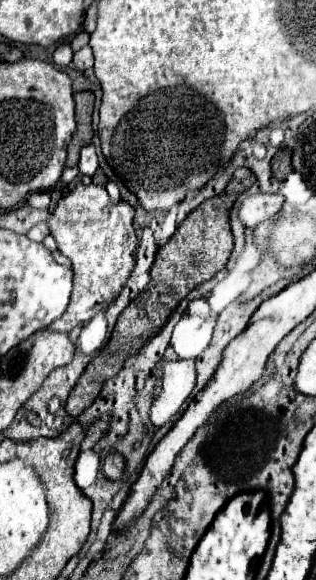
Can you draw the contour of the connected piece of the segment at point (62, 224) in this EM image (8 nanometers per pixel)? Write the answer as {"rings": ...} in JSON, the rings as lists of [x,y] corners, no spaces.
{"rings":[[[79,182],[75,186],[75,190],[71,190],[65,198],[59,200],[55,212],[49,218],[49,228],[51,228],[51,234],[57,242],[57,246],[59,246],[59,252],[65,254],[73,262],[75,278],[73,278],[71,302],[67,306],[65,314],[61,318],[57,318],[49,328],[59,330],[59,332],[71,332],[77,324],[91,320],[95,312],[99,312],[103,306],[109,306],[117,298],[117,294],[125,286],[125,282],[127,282],[127,278],[129,278],[129,274],[135,266],[133,252],[135,252],[135,246],[137,246],[137,236],[135,236],[135,230],[133,230],[133,224],[131,224],[133,214],[135,214],[135,210],[123,200],[119,204],[111,204],[107,190],[103,186],[97,186],[97,184],[83,186]]]}

